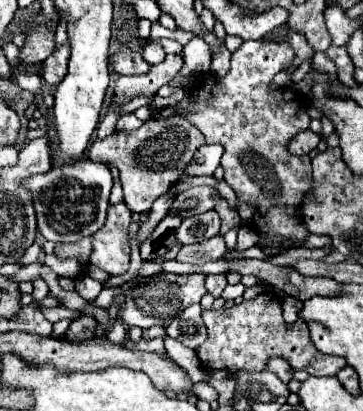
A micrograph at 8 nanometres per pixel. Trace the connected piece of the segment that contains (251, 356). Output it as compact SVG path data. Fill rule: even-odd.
M263 292L249 302L221 310L203 310L203 322L207 326L207 340L197 348L197 356L203 368L227 370L231 374L247 370L267 370L267 360L273 356L285 358L293 370L307 370L311 376L335 376L347 366L345 358L321 354L309 338L309 328L299 318L295 324L287 324L281 314L281 302L275 292Z

